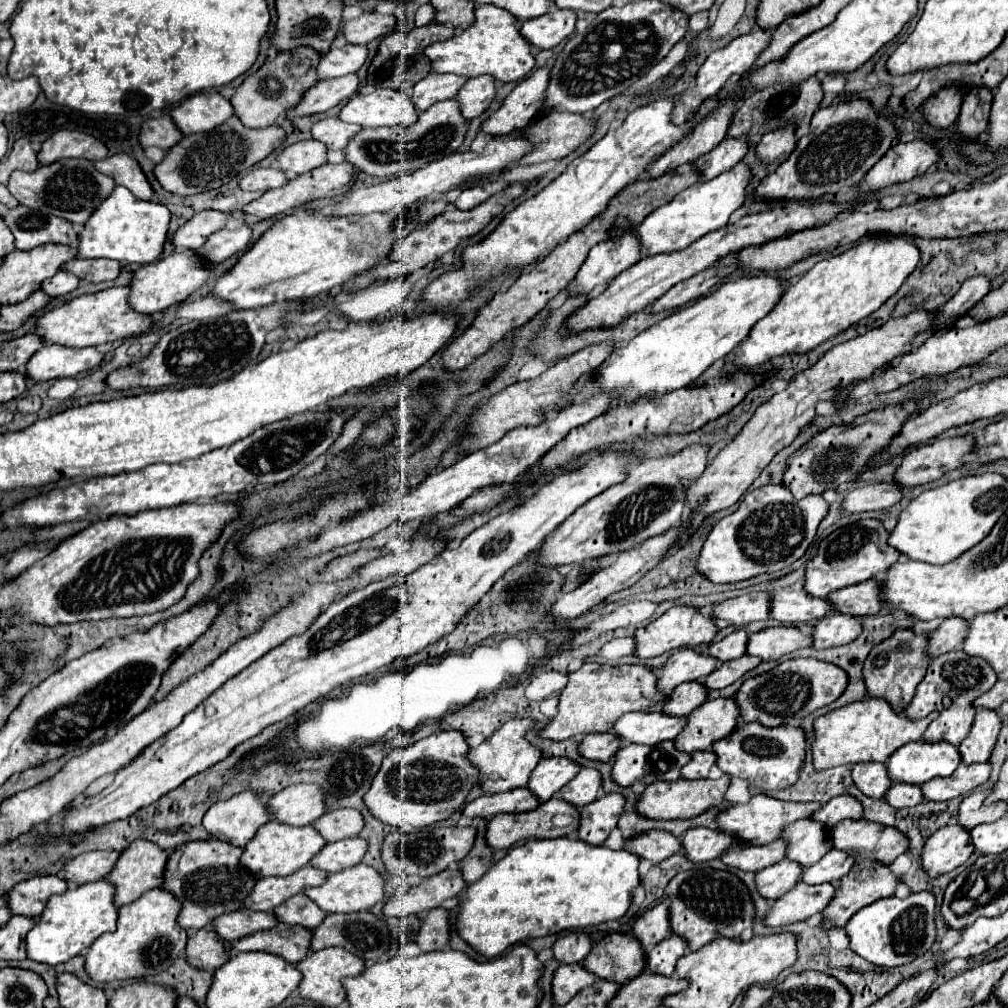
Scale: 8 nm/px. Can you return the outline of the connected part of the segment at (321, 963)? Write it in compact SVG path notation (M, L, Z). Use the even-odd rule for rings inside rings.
M329 947L329 949L321 949L321 951L313 951L311 955L307 955L297 969L303 973L303 979L297 987L299 995L303 999L315 1001L323 1007L339 1007L345 1003L345 991L343 991L343 983L341 979L345 977L357 977L365 971L365 963L363 959L359 959L357 955L351 955L349 951L343 951L341 947Z

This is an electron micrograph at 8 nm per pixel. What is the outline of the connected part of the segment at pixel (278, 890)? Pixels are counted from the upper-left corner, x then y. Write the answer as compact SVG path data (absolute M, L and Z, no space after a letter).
M307 865L301 871L295 871L295 875L287 877L271 877L271 879L259 879L253 887L253 893L243 901L245 909L251 911L273 911L277 905L287 901L289 897L303 893L307 887L315 887L327 879L327 873Z

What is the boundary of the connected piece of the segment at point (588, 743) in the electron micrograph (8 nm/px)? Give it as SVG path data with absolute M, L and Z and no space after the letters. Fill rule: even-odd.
M599 733L599 735L585 735L581 741L581 753L595 761L611 761L615 751L621 747L621 739L615 733Z

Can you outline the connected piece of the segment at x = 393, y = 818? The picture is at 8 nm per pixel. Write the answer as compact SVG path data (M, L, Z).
M441 731L405 749L389 751L389 755L383 759L379 773L371 783L371 789L365 793L365 805L377 819L399 829L423 829L427 825L445 821L451 813L463 809L469 791L479 785L479 769L473 763L469 763L467 753L469 745L461 731Z

